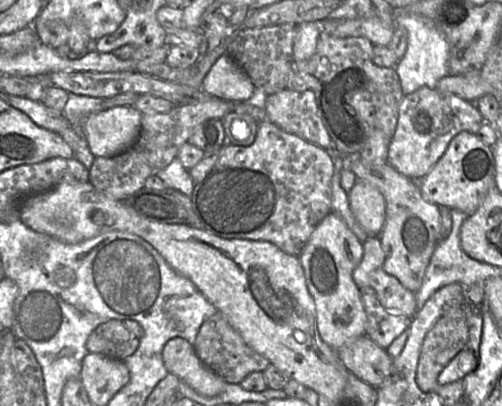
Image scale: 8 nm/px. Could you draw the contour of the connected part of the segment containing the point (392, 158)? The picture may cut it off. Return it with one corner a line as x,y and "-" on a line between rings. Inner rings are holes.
423,86
402,98
396,130
389,144
388,163
410,179
423,178
457,134
463,131
476,134
484,122
484,117
473,102

